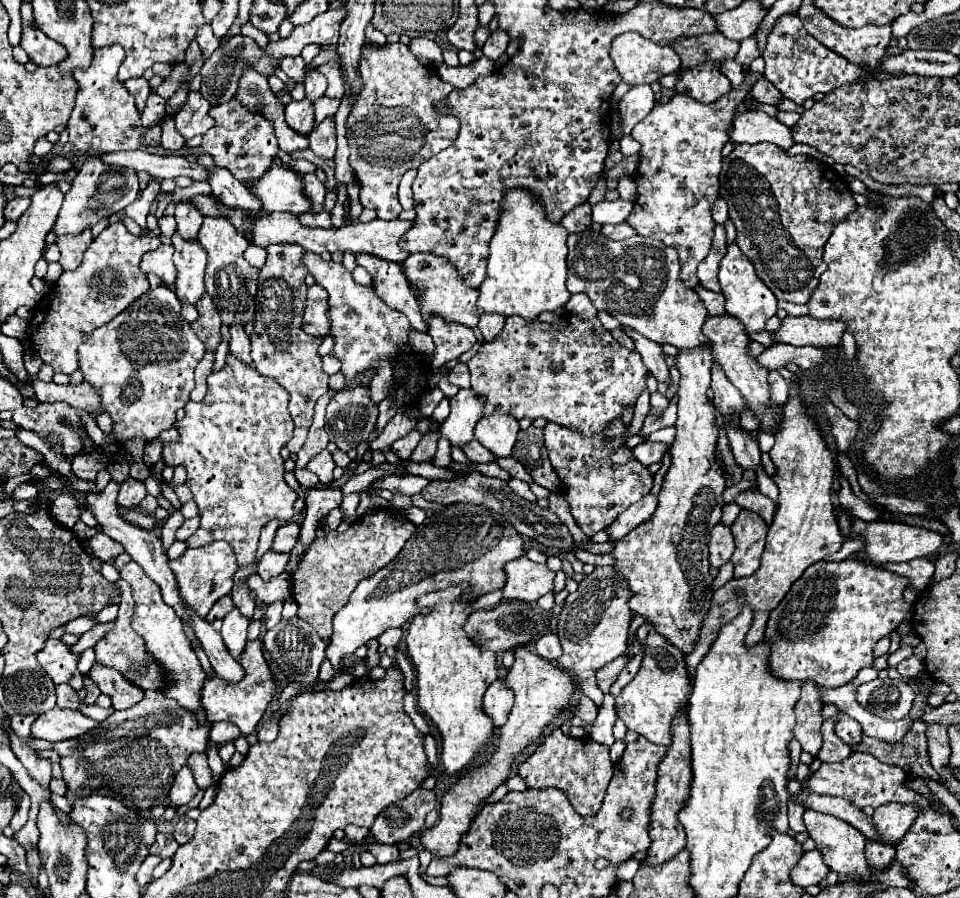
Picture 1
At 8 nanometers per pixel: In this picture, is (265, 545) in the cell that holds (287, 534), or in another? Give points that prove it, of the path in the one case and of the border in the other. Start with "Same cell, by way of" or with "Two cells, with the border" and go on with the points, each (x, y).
Two cells, with the border (272, 550), (273, 540), (276, 531), (281, 527), (282, 523)

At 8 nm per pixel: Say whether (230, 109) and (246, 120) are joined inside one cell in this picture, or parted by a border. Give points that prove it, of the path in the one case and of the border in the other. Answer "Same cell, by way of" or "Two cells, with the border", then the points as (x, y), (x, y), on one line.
Same cell, by way of (240, 111)

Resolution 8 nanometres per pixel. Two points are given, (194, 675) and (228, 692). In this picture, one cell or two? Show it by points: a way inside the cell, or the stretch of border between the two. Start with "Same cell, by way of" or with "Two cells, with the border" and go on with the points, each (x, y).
Two cells, with the border (207, 676), (206, 680), (204, 681), (204, 686), (202, 687), (202, 692), (200, 693), (200, 701), (202, 702), (202, 707), (205, 709), (207, 720)

